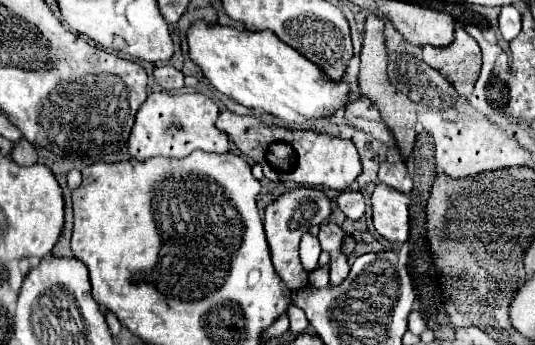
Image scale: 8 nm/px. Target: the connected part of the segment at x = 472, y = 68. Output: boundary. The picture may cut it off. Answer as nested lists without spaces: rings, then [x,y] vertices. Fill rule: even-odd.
[[[460,24],[456,28],[456,40],[454,44],[450,44],[450,48],[426,46],[422,48],[422,52],[424,52],[424,62],[432,66],[436,72],[440,72],[462,98],[472,96],[482,56],[476,40],[468,36]]]

